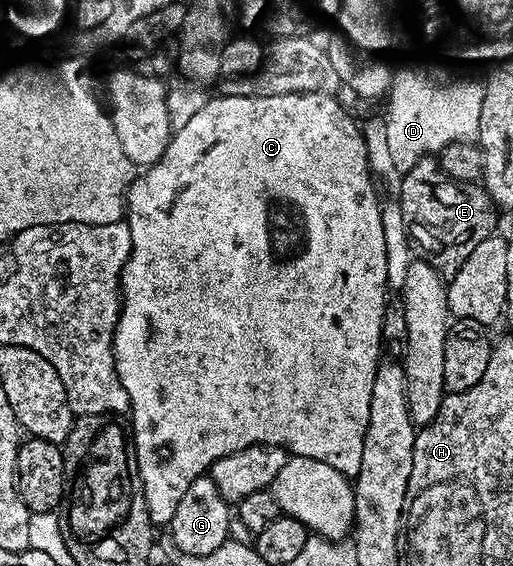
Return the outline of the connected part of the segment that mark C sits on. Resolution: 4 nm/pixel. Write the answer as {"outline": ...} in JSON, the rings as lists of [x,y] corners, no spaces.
{"outline":[[[327,91],[318,93],[282,93],[281,95],[269,95],[268,97],[229,97],[216,95],[211,98],[185,127],[174,130],[167,149],[161,155],[156,165],[146,166],[131,182],[127,192],[127,212],[125,220],[131,232],[131,254],[123,268],[121,278],[121,308],[119,322],[115,328],[115,366],[117,375],[129,391],[131,407],[130,432],[133,434],[135,450],[137,451],[137,467],[141,471],[141,483],[145,487],[145,503],[149,507],[152,526],[170,526],[173,519],[173,511],[177,511],[177,503],[181,503],[181,495],[189,491],[189,483],[193,479],[204,476],[210,470],[211,465],[217,459],[225,455],[233,455],[237,451],[245,451],[245,447],[254,445],[280,445],[288,454],[296,457],[308,457],[317,459],[321,463],[329,463],[337,471],[341,471],[350,478],[356,477],[361,471],[361,451],[365,447],[365,431],[369,427],[369,407],[373,399],[373,379],[381,360],[379,347],[384,344],[382,337],[383,312],[385,312],[389,300],[389,286],[387,283],[387,260],[385,259],[385,227],[383,226],[383,209],[379,205],[379,197],[375,194],[376,178],[371,172],[371,163],[367,158],[367,147],[363,138],[360,122],[354,121],[347,114],[347,109],[341,102]]]}

